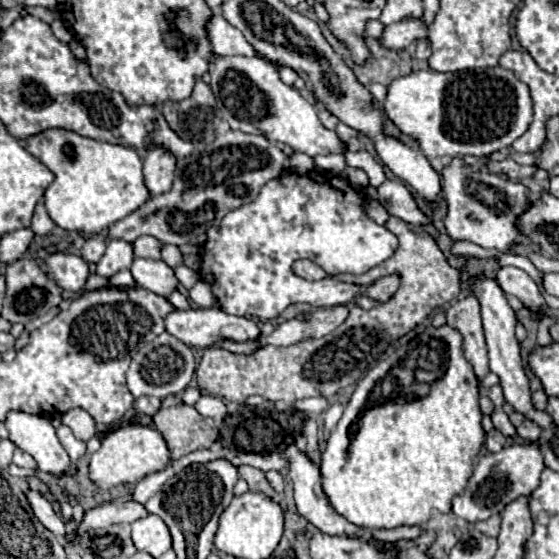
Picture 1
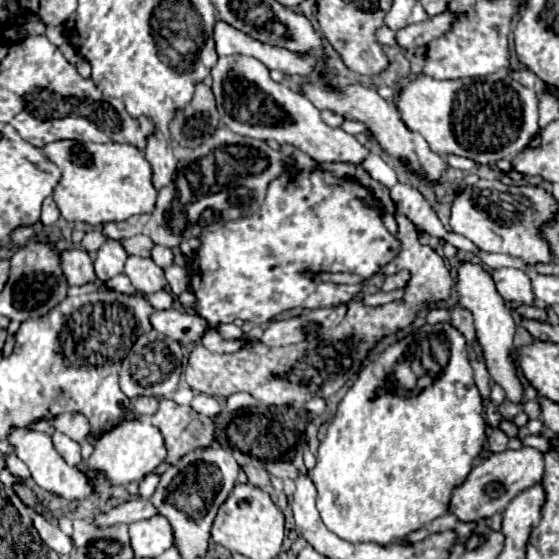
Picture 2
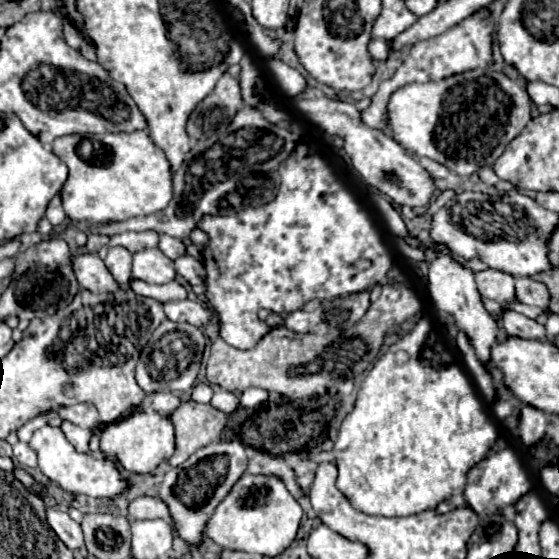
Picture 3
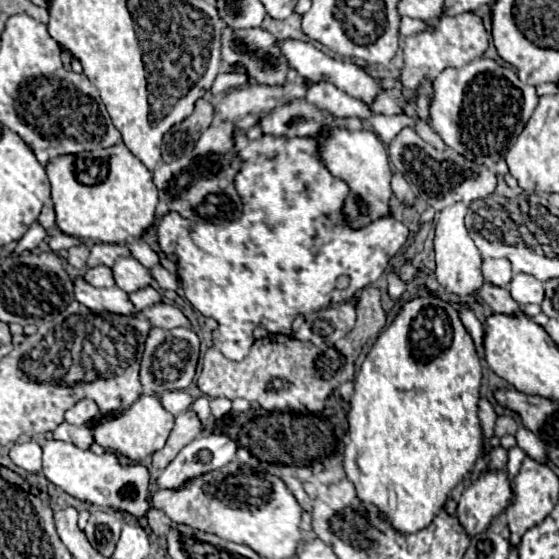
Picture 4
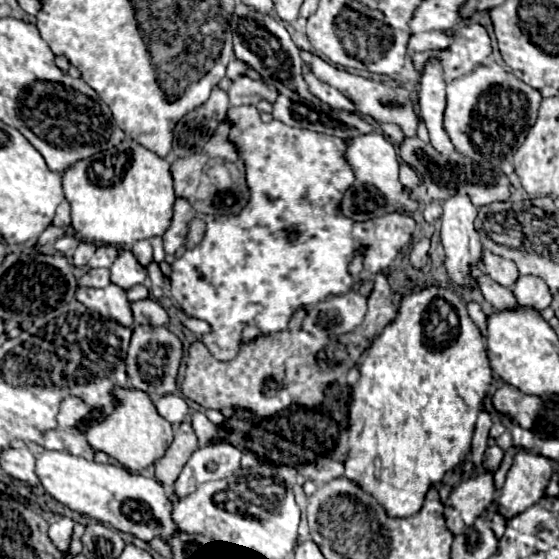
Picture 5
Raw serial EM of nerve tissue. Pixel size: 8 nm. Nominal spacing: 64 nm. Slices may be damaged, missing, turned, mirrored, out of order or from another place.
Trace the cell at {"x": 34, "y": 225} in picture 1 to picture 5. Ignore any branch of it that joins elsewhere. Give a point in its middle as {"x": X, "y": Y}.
{"x": 63, "y": 219}

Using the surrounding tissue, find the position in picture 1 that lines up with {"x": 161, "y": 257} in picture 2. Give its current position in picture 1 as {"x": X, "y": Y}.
{"x": 165, "y": 256}

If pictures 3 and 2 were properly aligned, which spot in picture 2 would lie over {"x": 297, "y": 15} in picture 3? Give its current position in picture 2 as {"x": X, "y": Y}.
{"x": 315, "y": 0}

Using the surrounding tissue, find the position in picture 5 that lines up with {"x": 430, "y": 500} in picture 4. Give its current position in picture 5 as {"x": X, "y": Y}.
{"x": 416, "y": 493}

